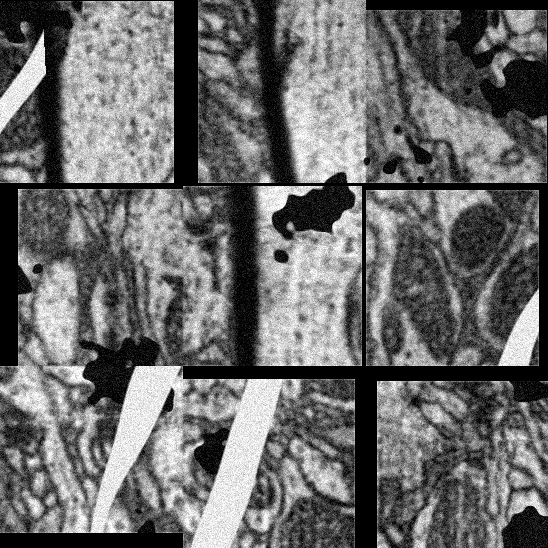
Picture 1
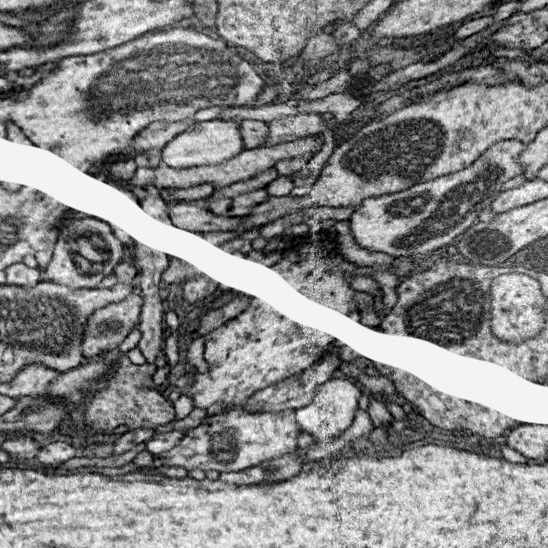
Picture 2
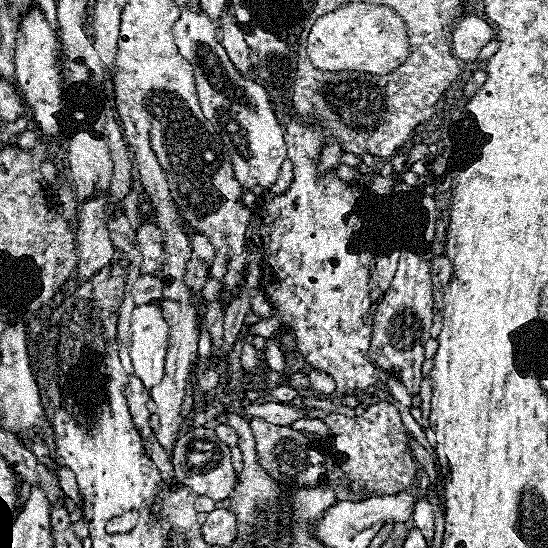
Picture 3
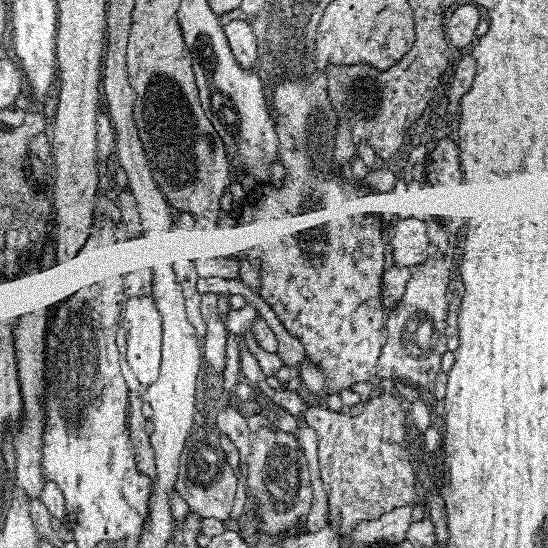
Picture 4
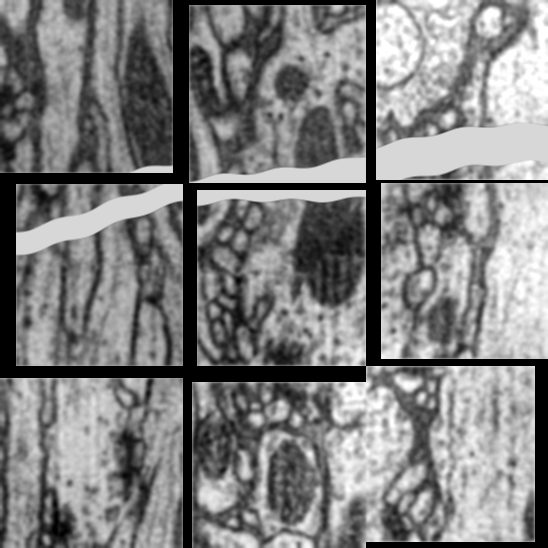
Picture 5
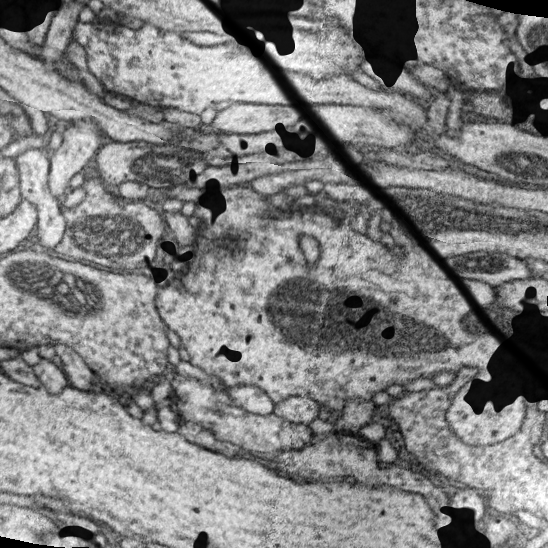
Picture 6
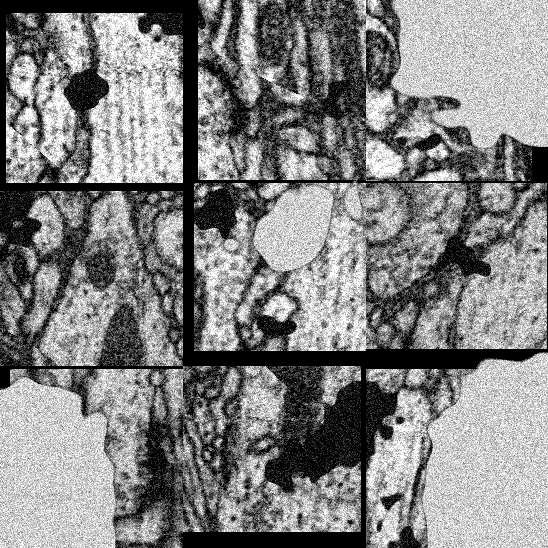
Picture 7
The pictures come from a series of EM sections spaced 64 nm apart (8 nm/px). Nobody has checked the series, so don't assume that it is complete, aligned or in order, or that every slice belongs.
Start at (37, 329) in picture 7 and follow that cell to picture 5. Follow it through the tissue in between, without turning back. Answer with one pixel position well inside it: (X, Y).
(240, 65)

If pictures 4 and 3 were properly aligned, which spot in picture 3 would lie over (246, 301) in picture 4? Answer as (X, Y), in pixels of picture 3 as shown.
(253, 318)

